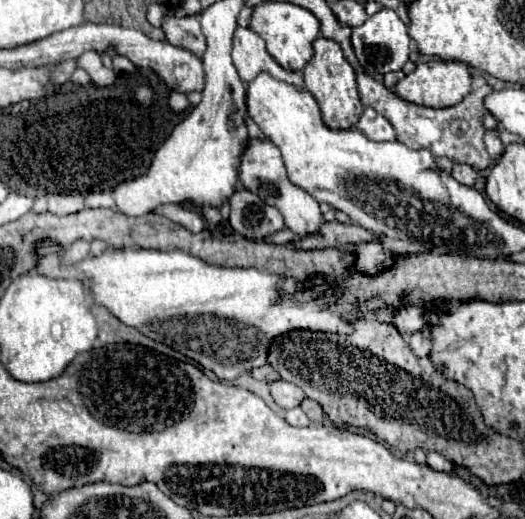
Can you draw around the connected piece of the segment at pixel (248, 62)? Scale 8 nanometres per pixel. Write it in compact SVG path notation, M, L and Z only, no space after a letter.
M237 28L233 36L233 64L243 82L251 82L259 72L267 72L277 80L293 84L295 88L303 90L303 76L301 72L287 72L281 68L265 50L265 42L249 28Z

